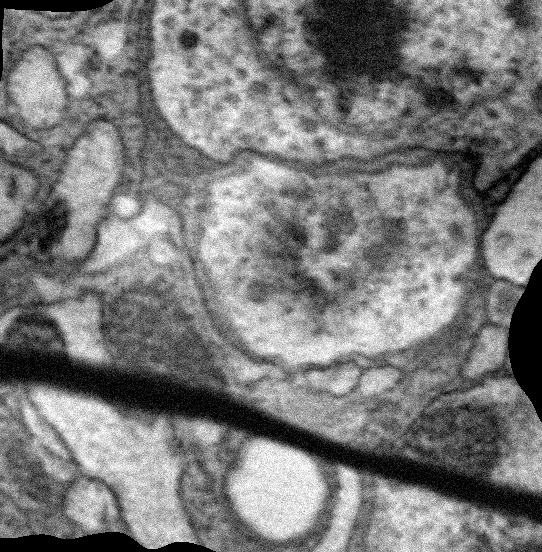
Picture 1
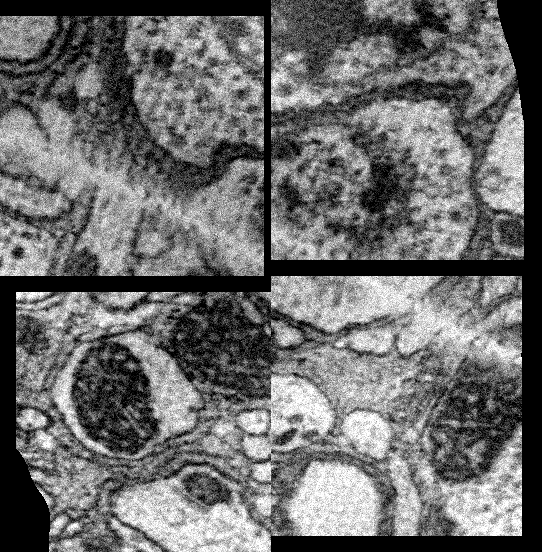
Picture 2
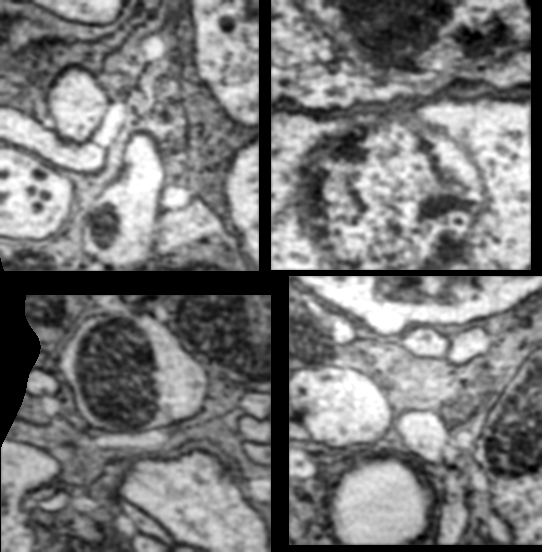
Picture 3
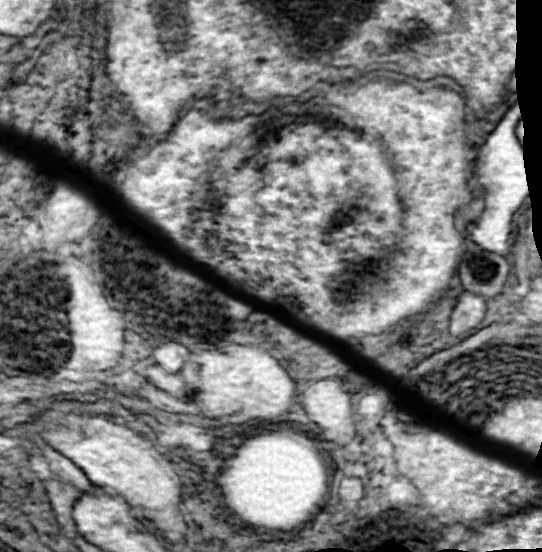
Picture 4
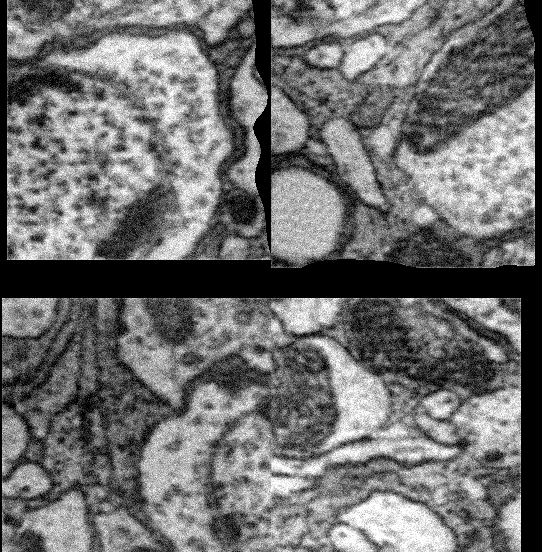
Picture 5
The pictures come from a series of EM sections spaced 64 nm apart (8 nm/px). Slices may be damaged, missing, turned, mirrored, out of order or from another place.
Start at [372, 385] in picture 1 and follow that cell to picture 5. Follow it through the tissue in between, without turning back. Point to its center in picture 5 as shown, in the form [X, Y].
[366, 54]

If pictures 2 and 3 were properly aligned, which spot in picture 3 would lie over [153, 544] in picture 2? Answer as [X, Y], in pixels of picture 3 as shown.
[149, 517]

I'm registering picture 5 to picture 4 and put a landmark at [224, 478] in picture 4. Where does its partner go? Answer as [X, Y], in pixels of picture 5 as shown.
[505, 522]

